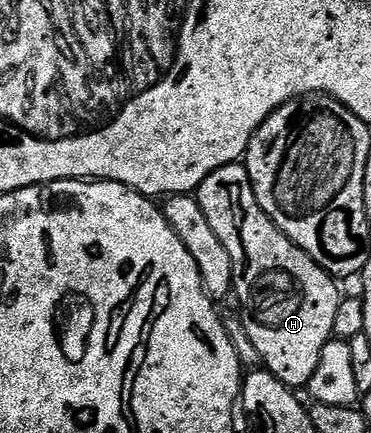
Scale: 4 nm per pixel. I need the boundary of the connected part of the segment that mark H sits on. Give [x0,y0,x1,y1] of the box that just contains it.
[194,162,342,389]

